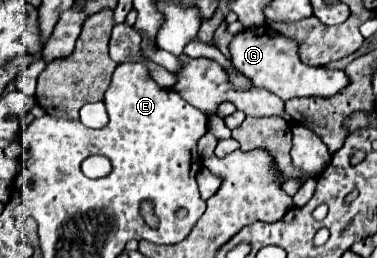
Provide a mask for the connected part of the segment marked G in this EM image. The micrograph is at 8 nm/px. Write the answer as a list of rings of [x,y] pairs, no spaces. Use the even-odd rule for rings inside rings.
[[[269,25],[249,27],[237,33],[229,43],[229,61],[239,75],[247,77],[253,85],[261,85],[269,89],[283,101],[293,97],[329,97],[339,93],[339,89],[347,85],[345,71],[305,65],[299,59],[297,41],[273,31]]]

